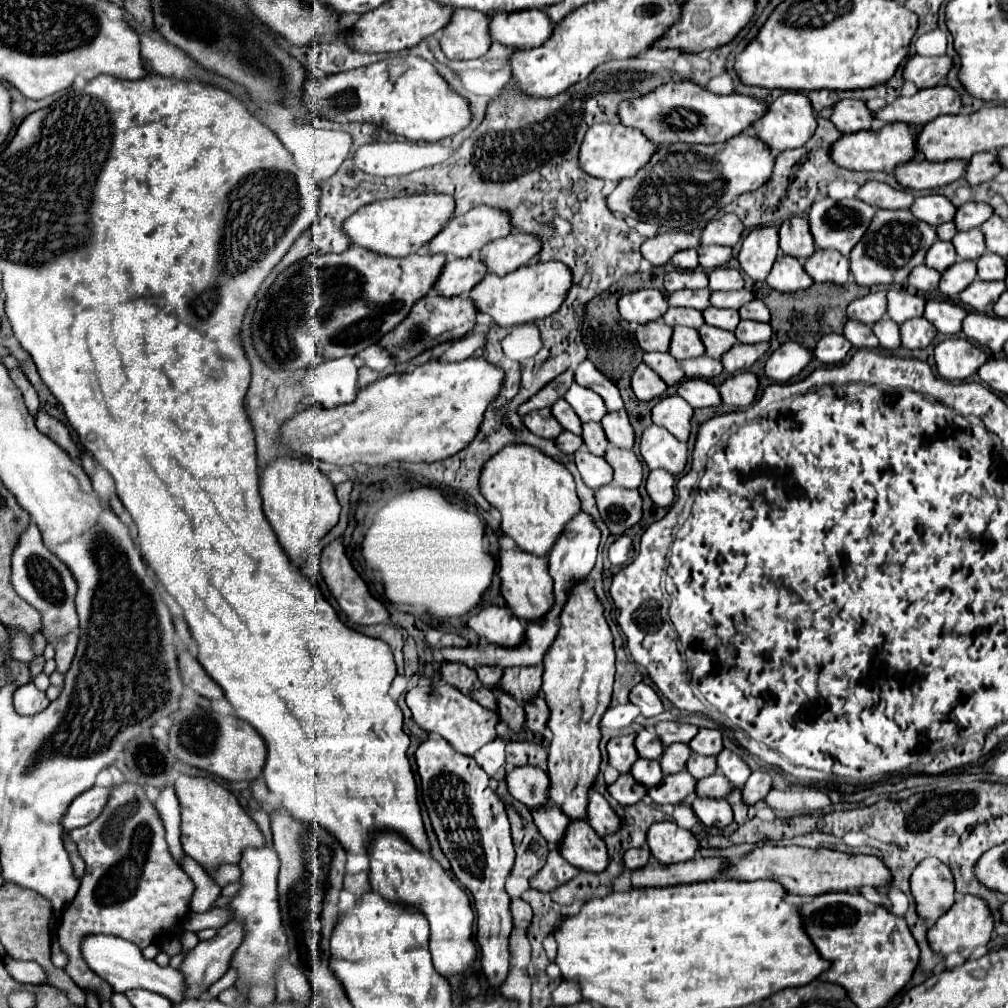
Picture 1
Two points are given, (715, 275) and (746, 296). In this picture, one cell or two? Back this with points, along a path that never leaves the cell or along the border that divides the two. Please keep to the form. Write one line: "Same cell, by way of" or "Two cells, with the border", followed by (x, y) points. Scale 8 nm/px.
Two cells, with the border (711, 292), (719, 292), (721, 290), (733, 289), (743, 290), (745, 288)

